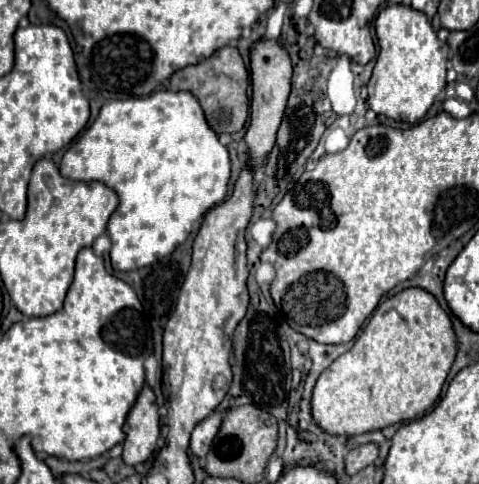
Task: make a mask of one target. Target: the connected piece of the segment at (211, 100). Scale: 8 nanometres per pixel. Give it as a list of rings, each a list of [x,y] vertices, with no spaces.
[[[223,47],[221,51],[215,51],[209,59],[205,59],[199,65],[189,65],[181,71],[175,71],[171,75],[171,89],[173,91],[191,91],[203,111],[209,127],[221,135],[221,133],[237,133],[243,129],[247,117],[249,117],[249,73],[245,69],[243,57],[237,47]]]

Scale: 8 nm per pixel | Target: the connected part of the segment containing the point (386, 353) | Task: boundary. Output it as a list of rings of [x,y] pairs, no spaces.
[[[421,287],[403,289],[375,309],[355,345],[321,373],[313,389],[313,419],[331,435],[361,435],[399,421],[411,421],[423,415],[437,401],[455,355],[457,335],[451,317],[441,309],[437,297]]]

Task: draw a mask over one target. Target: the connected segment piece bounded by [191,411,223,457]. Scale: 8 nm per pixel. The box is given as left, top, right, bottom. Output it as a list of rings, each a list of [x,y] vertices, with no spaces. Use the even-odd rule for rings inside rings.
[[[213,411],[209,417],[205,417],[201,423],[197,423],[197,427],[193,429],[191,433],[191,453],[195,457],[203,457],[207,455],[209,447],[211,447],[211,441],[215,439],[219,427],[223,423],[223,417],[221,413]]]

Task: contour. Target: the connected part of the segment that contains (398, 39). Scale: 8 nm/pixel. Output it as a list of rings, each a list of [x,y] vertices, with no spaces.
[[[387,5],[375,19],[379,39],[379,57],[367,83],[367,103],[377,115],[385,115],[403,123],[419,121],[445,89],[447,43],[437,39],[427,15],[405,5]]]

